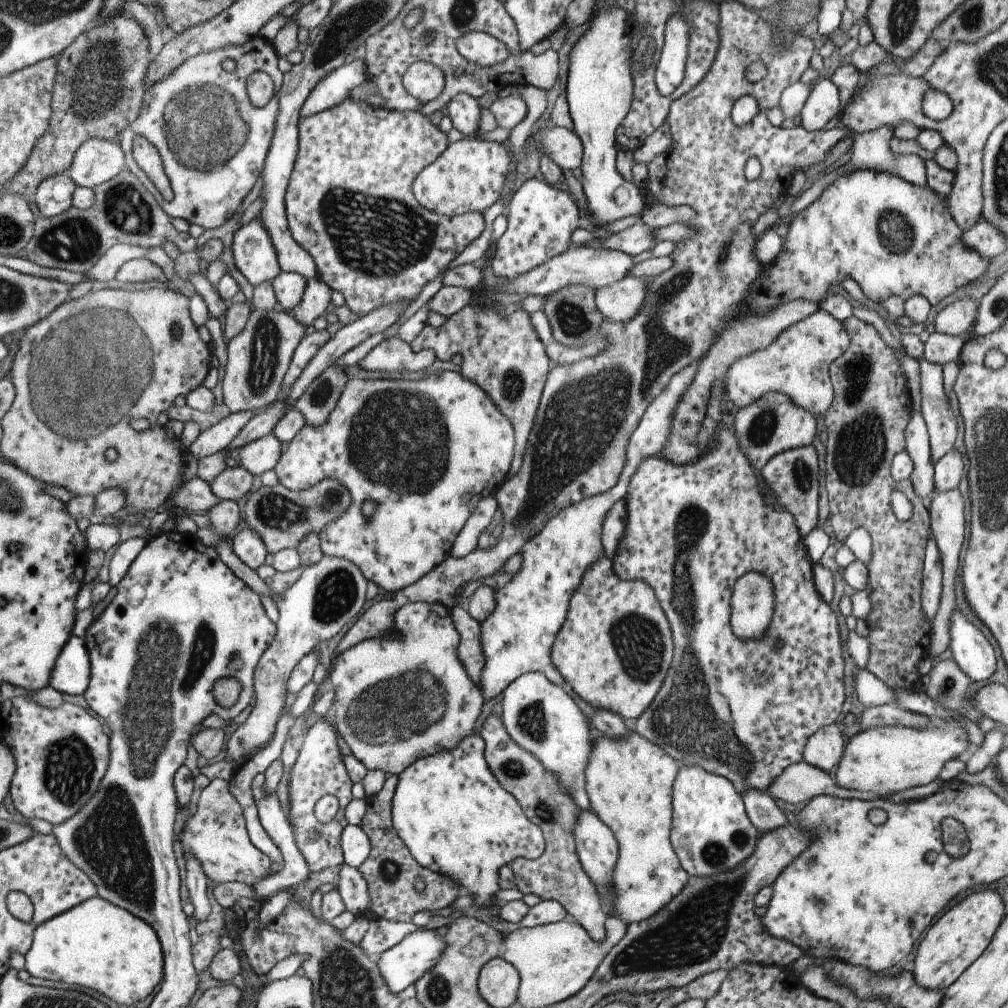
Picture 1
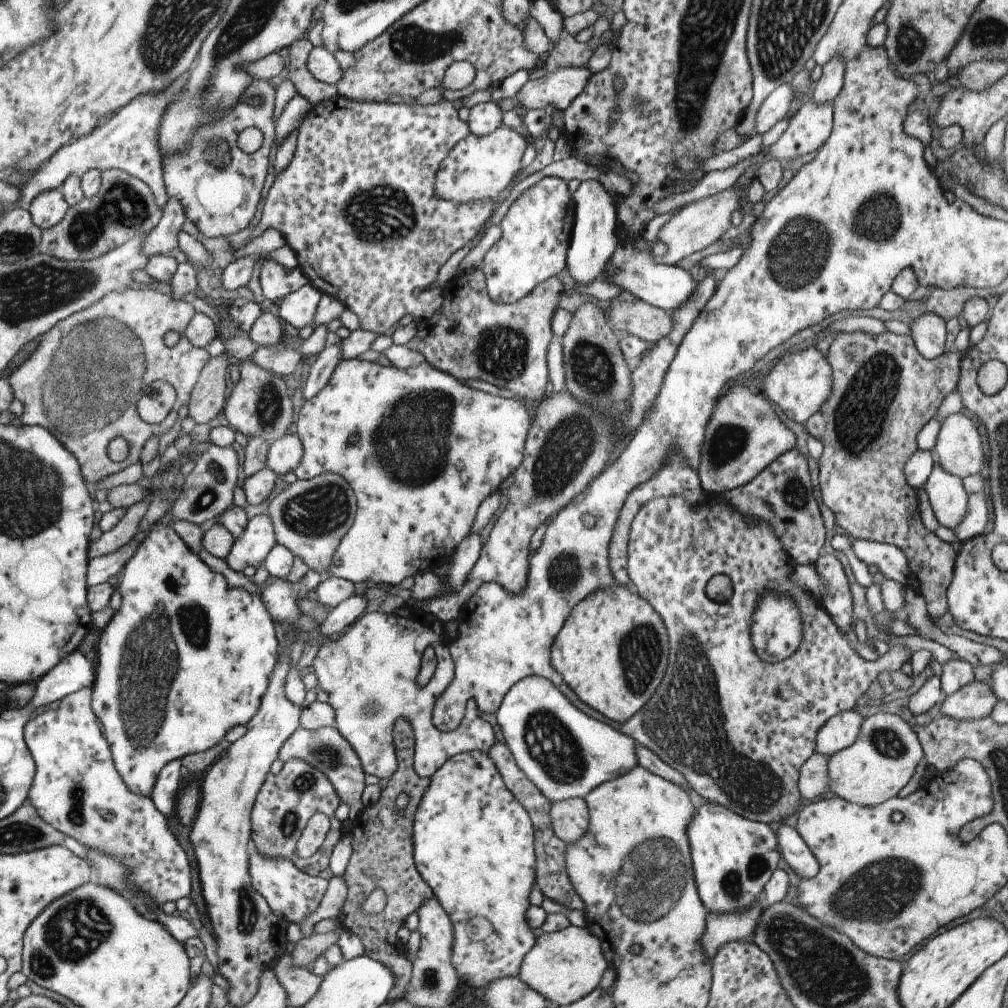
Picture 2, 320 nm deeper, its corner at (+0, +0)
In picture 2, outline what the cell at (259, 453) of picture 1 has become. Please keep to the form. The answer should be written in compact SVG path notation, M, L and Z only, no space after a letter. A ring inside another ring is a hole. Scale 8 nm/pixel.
M289 434L273 440L268 446L265 467L275 475L287 474L299 464L303 455L301 442Z

